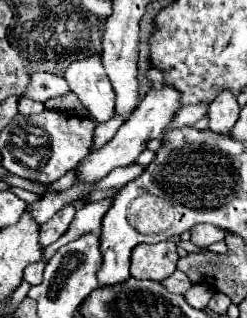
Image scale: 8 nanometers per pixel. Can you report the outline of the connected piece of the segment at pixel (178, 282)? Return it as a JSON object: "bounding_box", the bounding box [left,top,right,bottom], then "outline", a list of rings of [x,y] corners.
{"bounding_box":[162,271,192,295],"outline":[[[174,271],[166,281],[162,281],[162,285],[170,291],[170,293],[178,293],[178,295],[184,295],[192,283],[186,279],[186,275],[182,271]]]}

